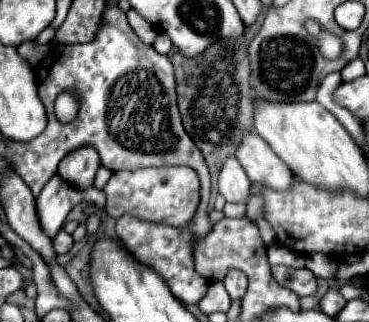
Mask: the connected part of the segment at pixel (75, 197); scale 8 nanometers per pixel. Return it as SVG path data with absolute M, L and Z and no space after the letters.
M54 174L46 182L40 196L36 198L36 206L38 206L38 218L42 220L42 228L50 238L56 236L68 212L80 202L90 202L102 208L106 204L106 196L102 190L96 190L96 188L74 190L74 186L70 186L68 182L62 182L58 174Z

